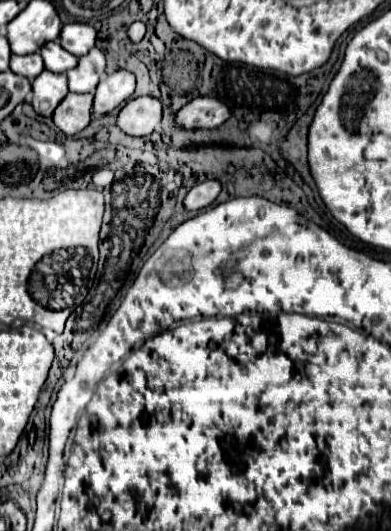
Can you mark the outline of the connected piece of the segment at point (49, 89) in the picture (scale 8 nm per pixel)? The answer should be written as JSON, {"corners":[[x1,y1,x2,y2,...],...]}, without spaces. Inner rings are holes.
{"corners":[[44,70,42,76,38,76,32,82,32,106,42,116,52,116,54,108,60,104,60,100,68,94,66,86,66,74,54,74]]}

